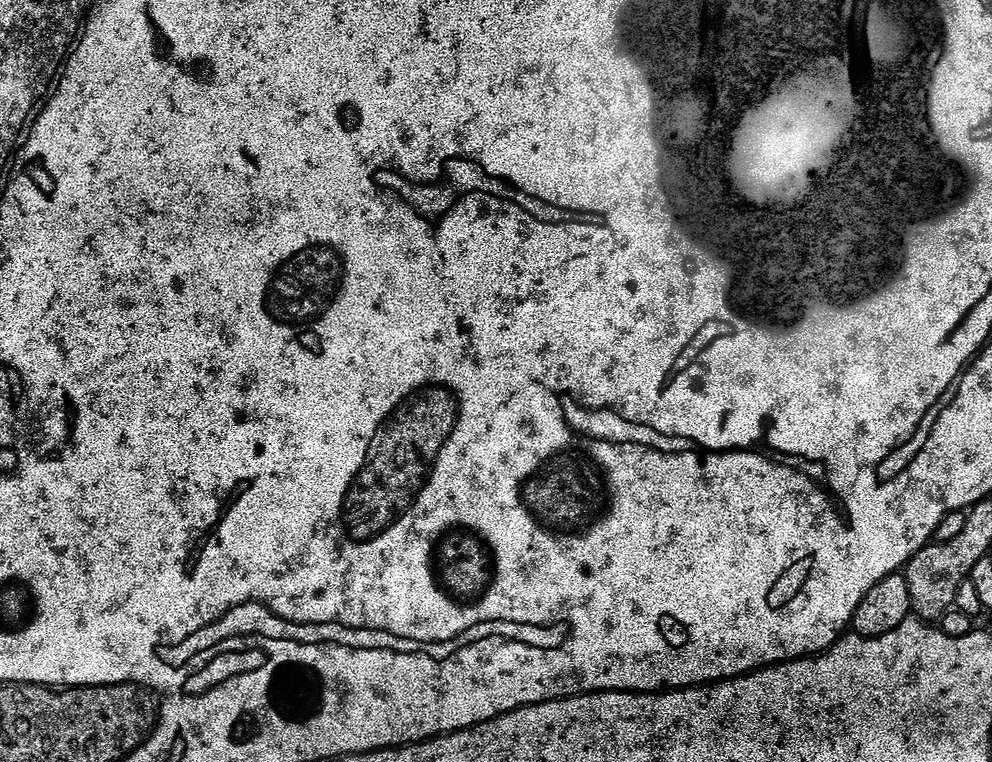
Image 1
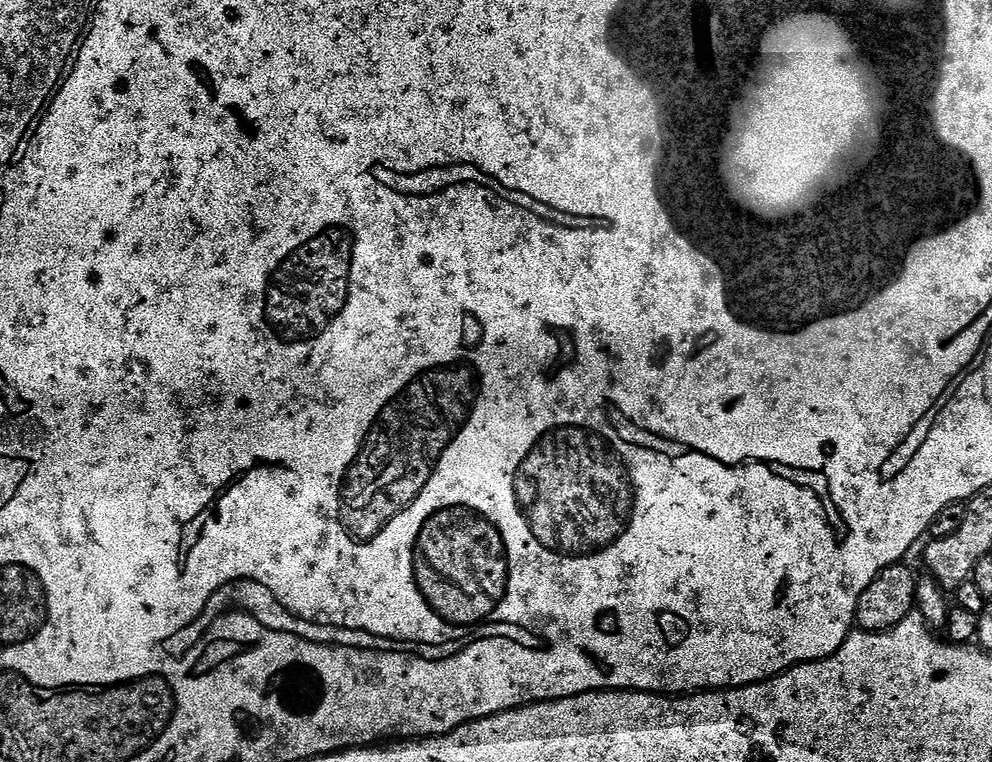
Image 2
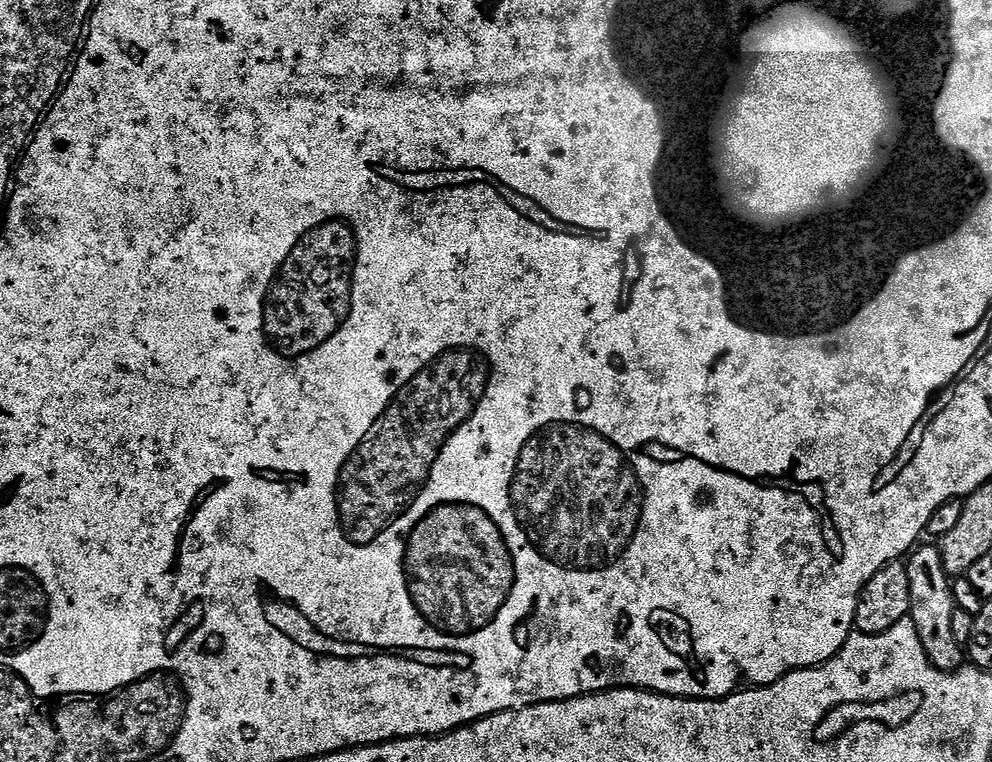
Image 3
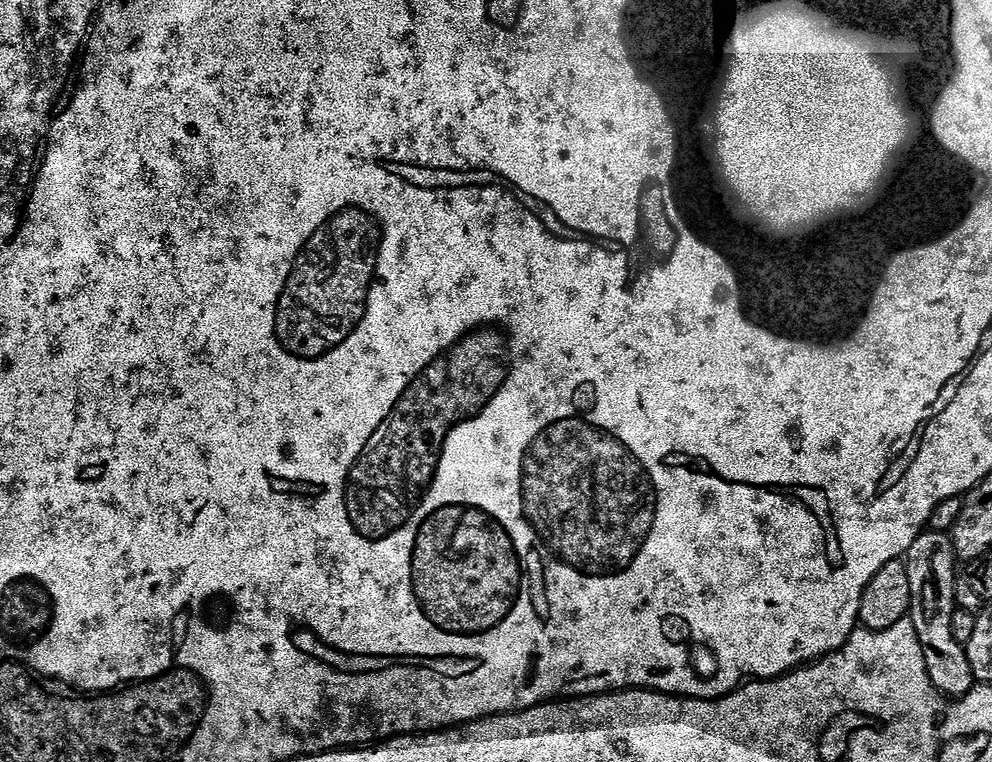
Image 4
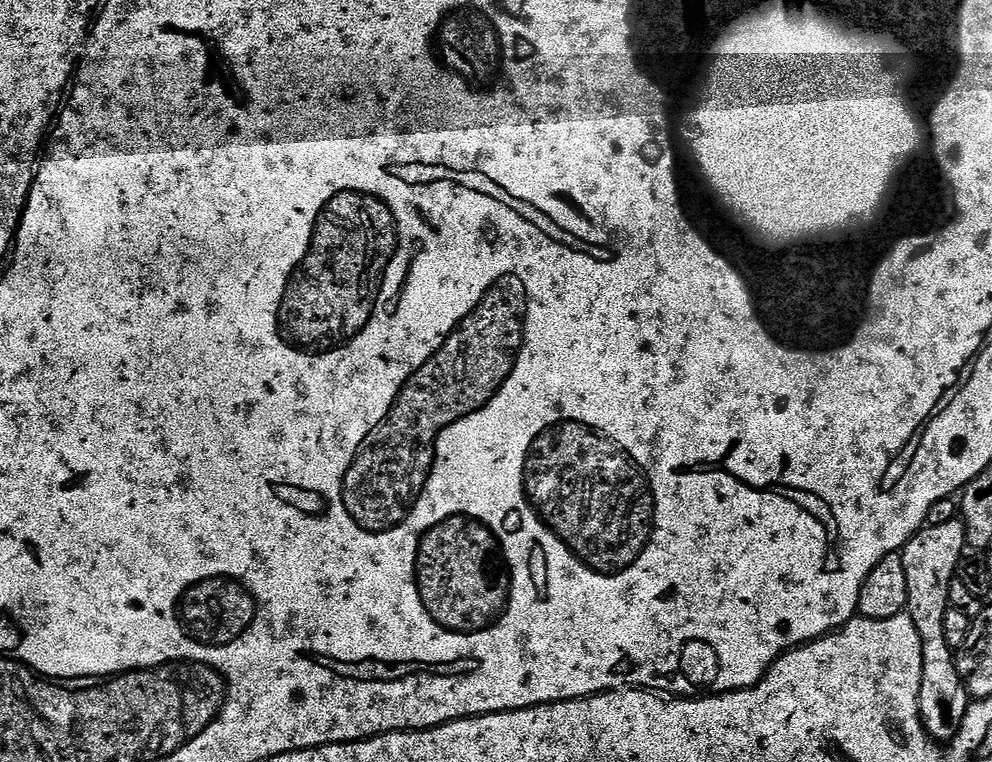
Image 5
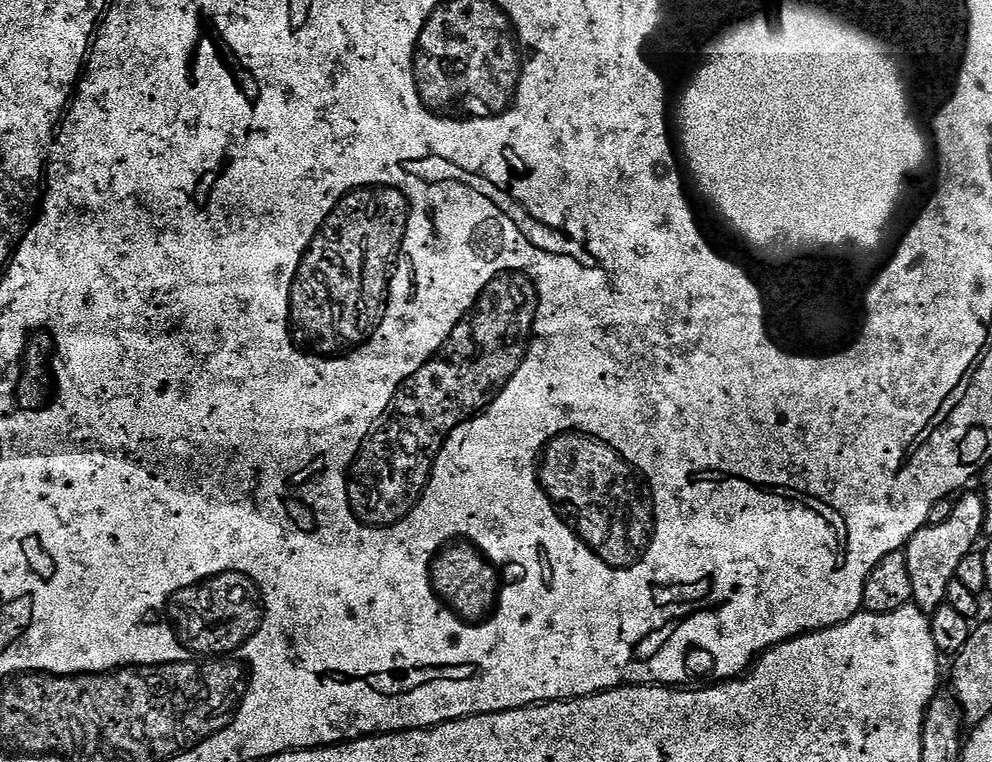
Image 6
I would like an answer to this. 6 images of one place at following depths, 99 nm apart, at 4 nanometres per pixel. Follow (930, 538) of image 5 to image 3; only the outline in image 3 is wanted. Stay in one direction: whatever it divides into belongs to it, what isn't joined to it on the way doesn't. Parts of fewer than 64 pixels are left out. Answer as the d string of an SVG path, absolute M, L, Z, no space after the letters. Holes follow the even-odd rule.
M921 543L906 560L910 574L910 618L918 630L918 638L922 638L922 650L926 650L926 658L930 658L938 670L954 672L957 668L965 667L966 648L953 635L953 615L957 608L952 596L953 581L946 566L942 566L939 547L935 543L928 543Z

